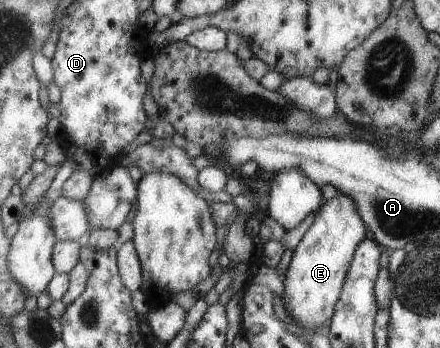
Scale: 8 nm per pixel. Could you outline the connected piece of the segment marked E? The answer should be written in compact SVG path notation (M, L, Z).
M337 190L333 199L325 201L324 205L315 214L316 219L306 231L299 245L294 249L294 255L288 270L284 285L286 286L285 302L287 314L298 321L294 328L310 330L323 324L331 324L336 315L336 304L340 301L344 284L349 276L349 271L360 244L370 235L368 226L363 220L355 199Z

